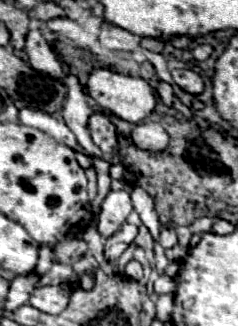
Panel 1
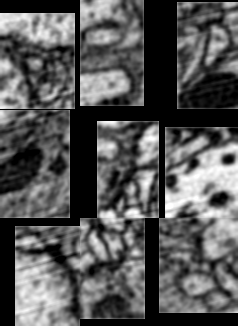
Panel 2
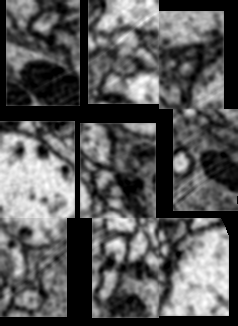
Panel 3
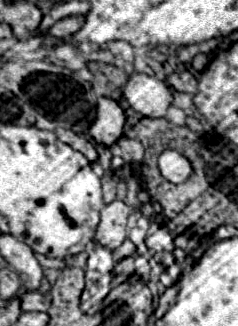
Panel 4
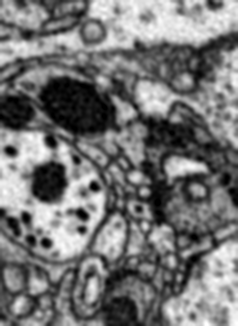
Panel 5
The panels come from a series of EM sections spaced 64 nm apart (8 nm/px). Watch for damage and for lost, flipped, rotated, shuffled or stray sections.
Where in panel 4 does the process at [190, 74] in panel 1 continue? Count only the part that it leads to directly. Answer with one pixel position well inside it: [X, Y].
[184, 82]

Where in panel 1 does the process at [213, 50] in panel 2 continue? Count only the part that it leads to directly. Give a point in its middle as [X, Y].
[41, 56]

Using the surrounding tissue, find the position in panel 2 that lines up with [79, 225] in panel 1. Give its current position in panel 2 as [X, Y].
[140, 220]

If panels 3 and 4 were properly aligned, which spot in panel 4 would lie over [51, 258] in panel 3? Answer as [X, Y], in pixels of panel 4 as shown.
[65, 264]

